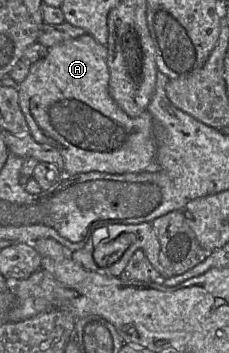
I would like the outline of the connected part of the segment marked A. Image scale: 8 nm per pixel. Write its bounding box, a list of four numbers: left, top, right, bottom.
[18,33,157,175]

